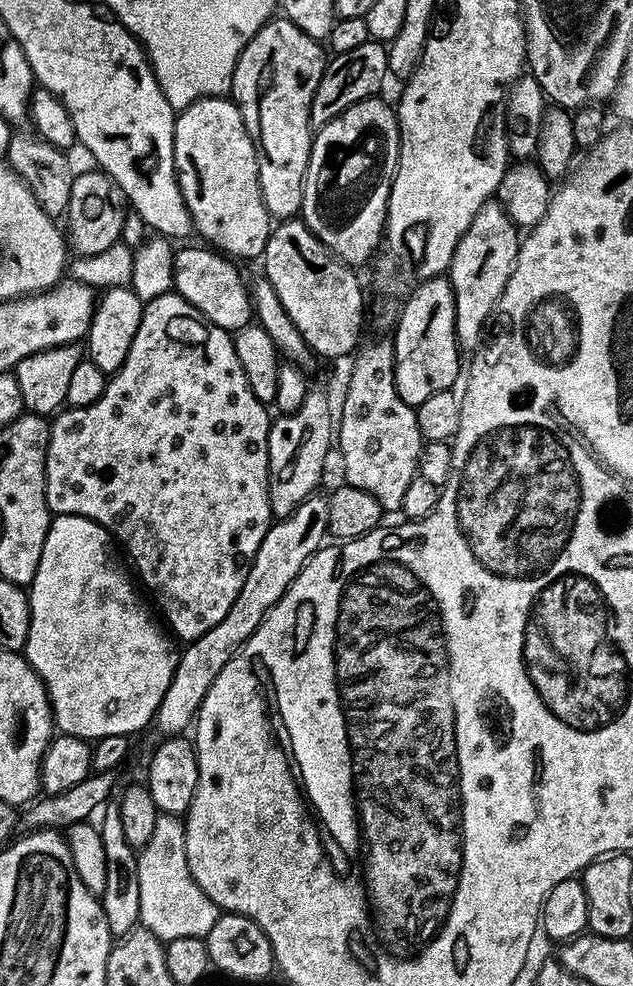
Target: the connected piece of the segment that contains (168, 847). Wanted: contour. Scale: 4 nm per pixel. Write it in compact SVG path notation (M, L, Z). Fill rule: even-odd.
M159 813L150 842L137 855L139 923L164 944L175 938L207 937L220 915L220 909L197 886L192 871L189 870L188 855L185 854L184 825L173 813Z

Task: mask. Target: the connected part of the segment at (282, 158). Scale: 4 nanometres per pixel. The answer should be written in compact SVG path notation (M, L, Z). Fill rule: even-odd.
M273 18L264 27L258 29L256 37L240 52L232 75L230 96L240 105L240 113L246 122L246 130L256 144L258 182L262 190L262 202L266 206L269 217L276 222L293 219L302 206L304 175L310 162L314 135L311 126L311 106L326 67L323 51L325 52L325 49L318 41L307 36L302 30L298 30L298 26L294 26L291 20Z

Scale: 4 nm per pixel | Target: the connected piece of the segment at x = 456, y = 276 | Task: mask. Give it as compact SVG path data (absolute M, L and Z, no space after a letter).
M496 198L488 200L482 210L478 210L474 222L470 222L466 234L462 234L446 273L447 279L452 281L456 341L460 343L461 349L476 350L481 347L486 336L486 325L493 319L496 303L506 290L506 282L510 282L510 274L520 253L521 239L516 223L508 217Z

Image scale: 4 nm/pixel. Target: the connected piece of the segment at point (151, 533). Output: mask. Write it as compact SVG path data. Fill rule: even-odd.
M171 290L145 303L142 322L138 326L138 334L134 334L130 354L126 354L126 362L122 362L122 366L111 373L102 398L85 408L65 407L55 417L57 420L51 421L44 467L44 493L49 509L57 516L90 518L112 533L122 548L124 543L123 551L126 556L128 551L129 556L127 559L136 563L145 586L152 588L152 596L157 606L164 611L166 624L168 619L167 627L177 637L180 635L184 642L201 638L230 613L230 608L234 606L246 582L246 576L250 574L254 556L262 546L262 538L266 538L274 523L268 497L268 411L261 400L254 398L254 390L250 390L250 382L246 382L246 370L242 370L242 362L238 362L233 333L201 316L198 309L186 302L186 298Z

